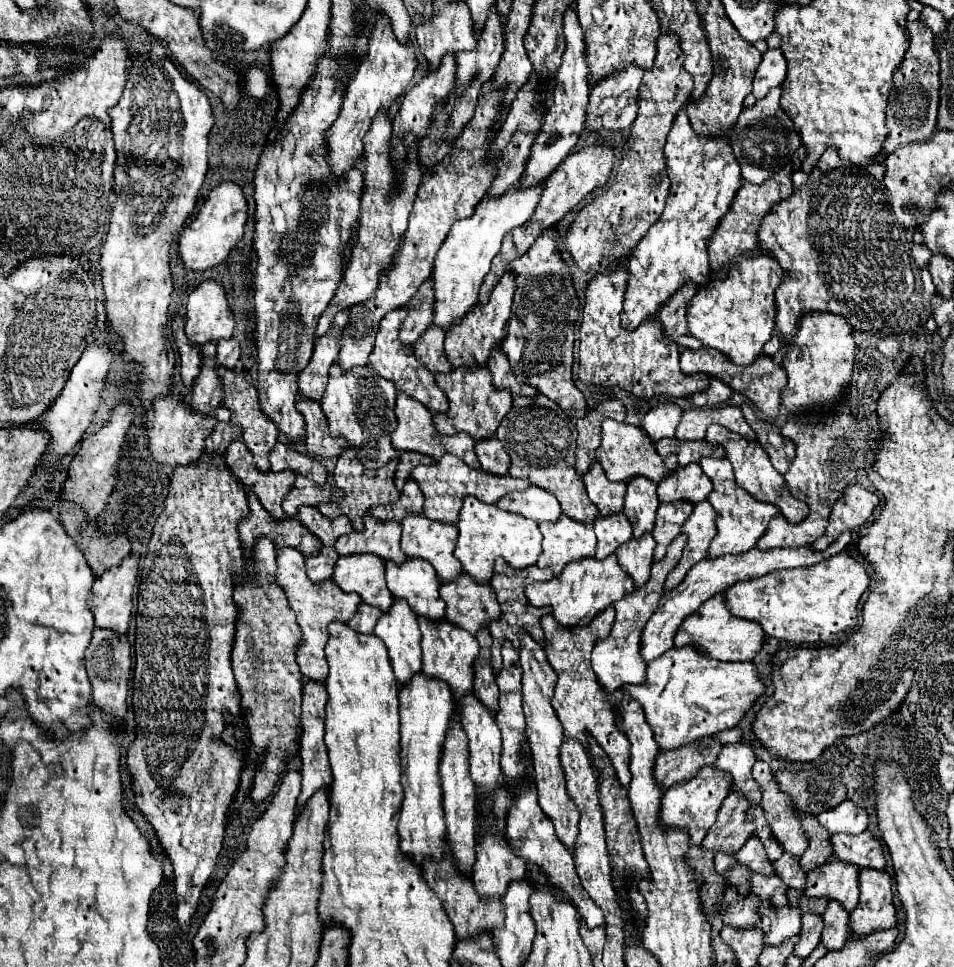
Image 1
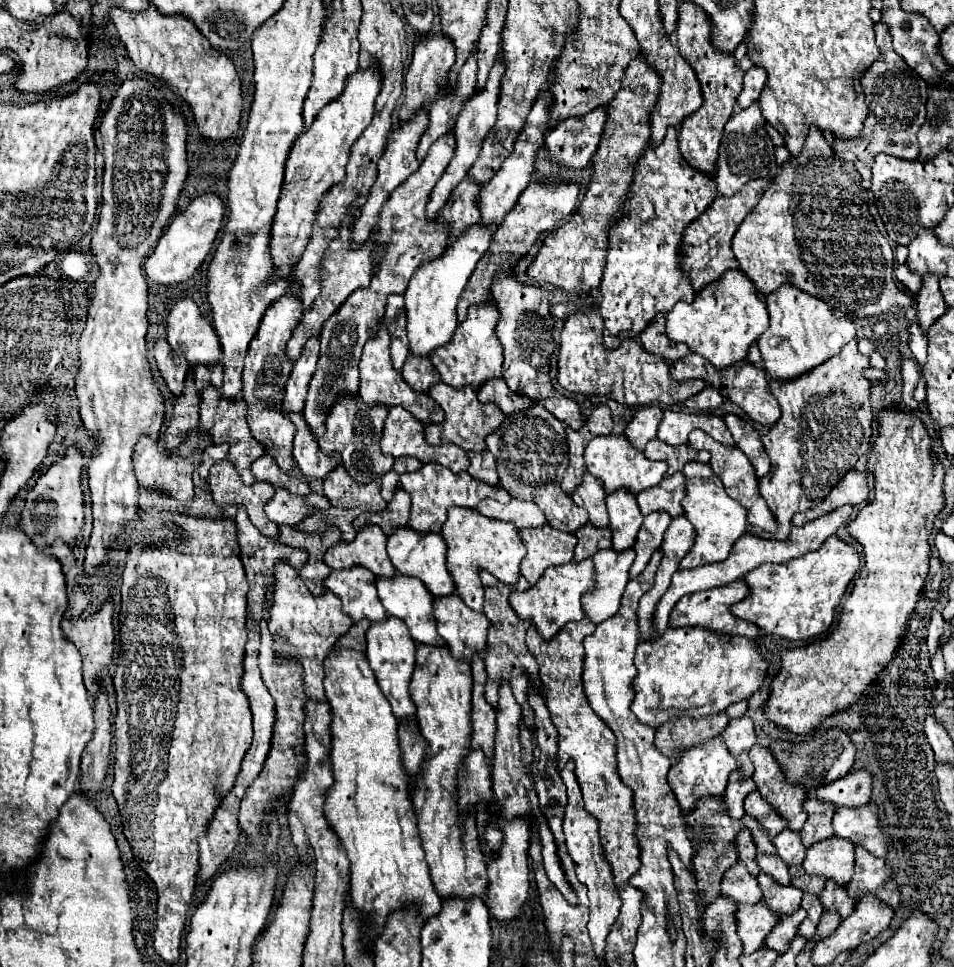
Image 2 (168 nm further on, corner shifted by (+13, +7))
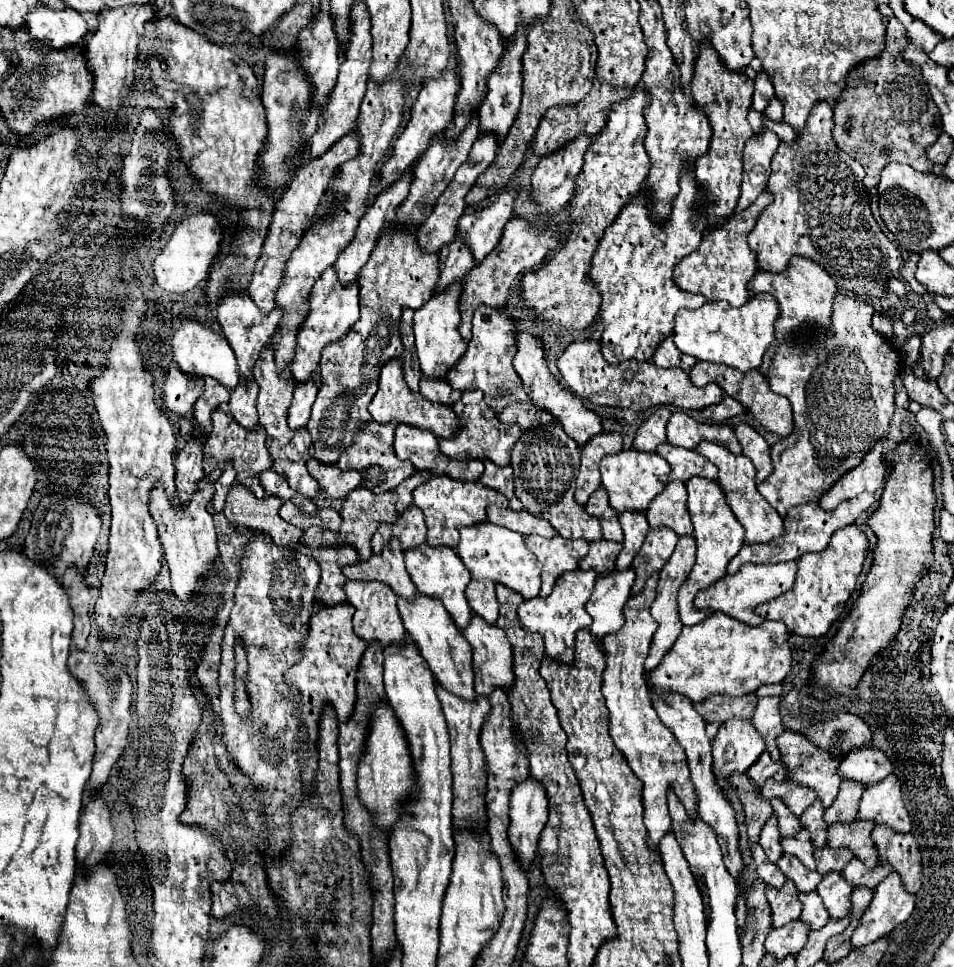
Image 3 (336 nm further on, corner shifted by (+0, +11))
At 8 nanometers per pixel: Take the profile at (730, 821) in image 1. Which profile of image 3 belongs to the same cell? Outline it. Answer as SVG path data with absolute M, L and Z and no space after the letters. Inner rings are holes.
M763 752L759 756L759 760L747 770L747 776L761 788L763 782L767 778L775 778L775 780L785 780L785 770L781 762L773 762L769 752Z

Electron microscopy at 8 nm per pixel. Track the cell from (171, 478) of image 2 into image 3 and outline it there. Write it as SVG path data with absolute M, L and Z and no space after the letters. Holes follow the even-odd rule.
M155 482L155 486L151 488L151 504L149 506L151 506L151 514L157 522L159 540L163 544L167 566L171 570L171 590L177 594L177 598L181 598L185 602L191 596L203 592L199 588L197 580L201 576L209 574L211 562L217 556L215 526L213 526L211 512L207 510L207 504L209 504L211 496L213 496L213 484L209 482L207 486L199 488L199 492L195 492L191 496L189 504L181 506L181 504L171 504L171 500L167 498L163 482Z

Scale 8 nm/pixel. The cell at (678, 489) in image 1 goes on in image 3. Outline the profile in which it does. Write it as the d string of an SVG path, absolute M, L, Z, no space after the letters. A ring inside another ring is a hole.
M669 482L661 494L651 500L647 508L651 528L671 526L677 536L691 534L691 514L687 510L687 488L683 482Z

